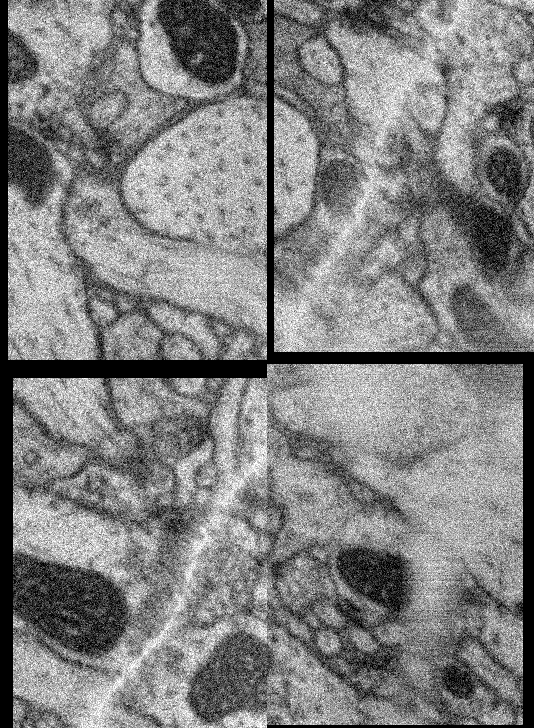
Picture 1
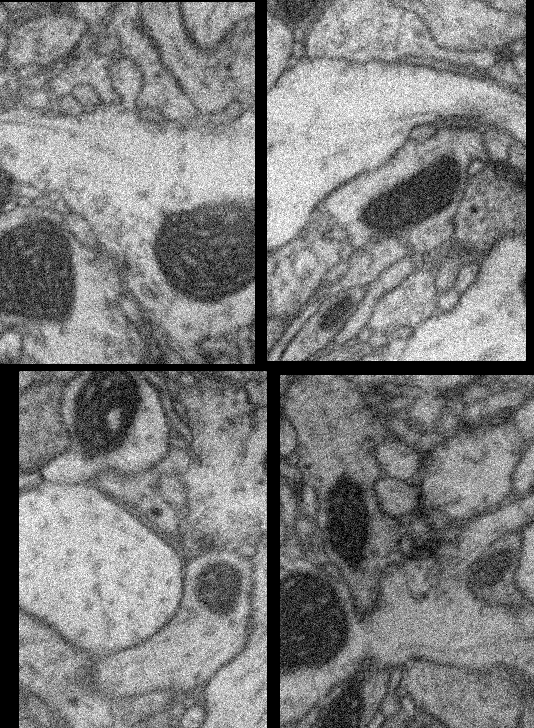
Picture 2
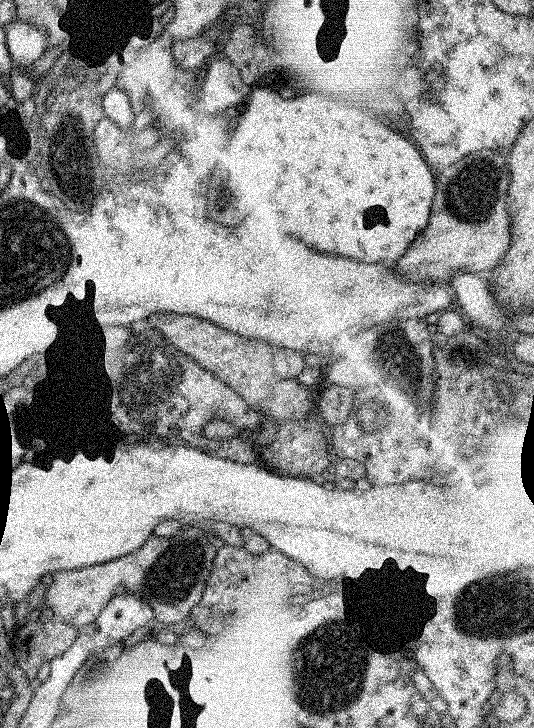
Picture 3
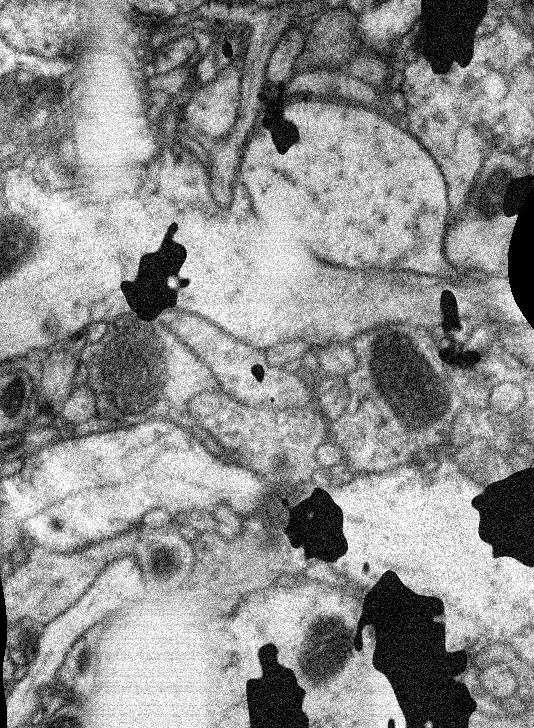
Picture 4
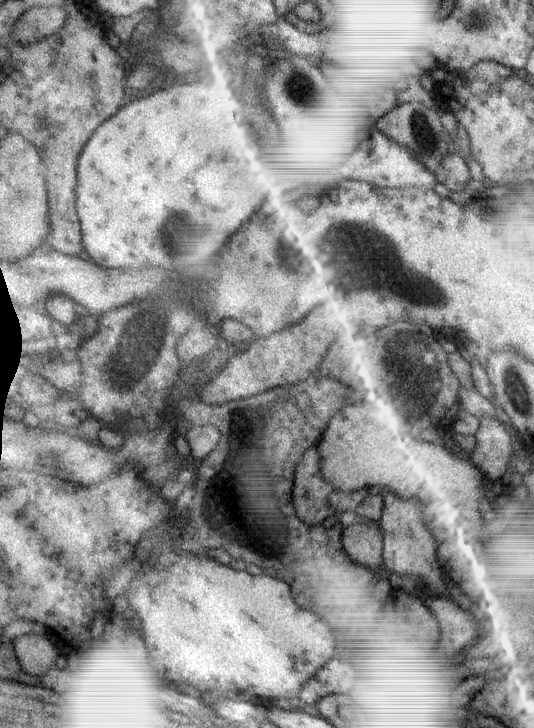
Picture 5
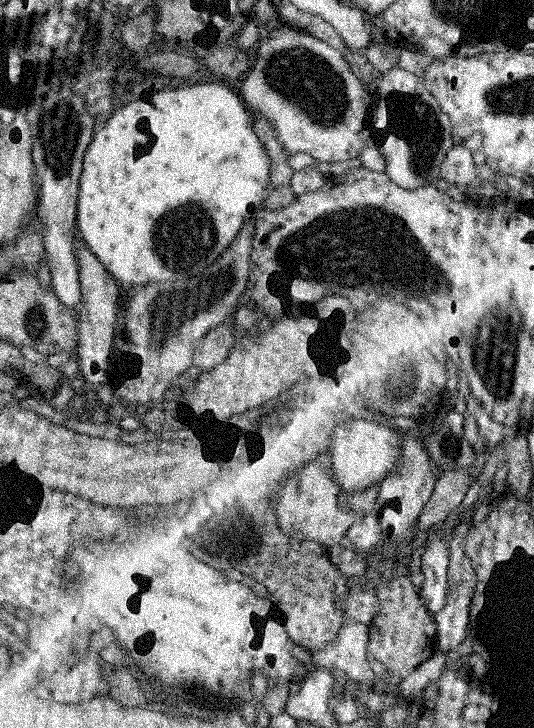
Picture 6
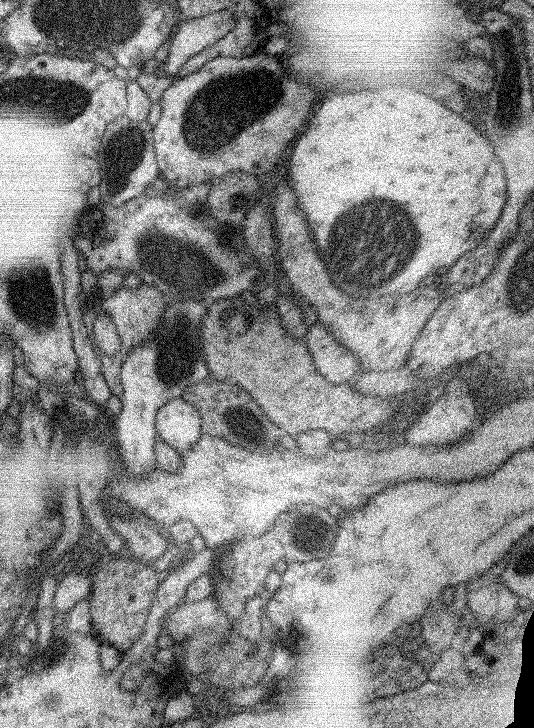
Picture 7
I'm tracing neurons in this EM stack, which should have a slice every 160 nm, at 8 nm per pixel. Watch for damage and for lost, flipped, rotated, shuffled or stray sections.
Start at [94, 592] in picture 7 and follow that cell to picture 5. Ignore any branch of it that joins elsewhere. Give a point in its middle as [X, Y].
[407, 629]

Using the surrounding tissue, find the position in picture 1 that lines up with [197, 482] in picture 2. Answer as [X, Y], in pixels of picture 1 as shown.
[105, 82]

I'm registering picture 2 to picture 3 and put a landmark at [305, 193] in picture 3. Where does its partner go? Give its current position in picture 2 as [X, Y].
[67, 576]

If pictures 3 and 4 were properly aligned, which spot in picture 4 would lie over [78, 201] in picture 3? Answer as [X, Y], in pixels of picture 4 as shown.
[70, 192]

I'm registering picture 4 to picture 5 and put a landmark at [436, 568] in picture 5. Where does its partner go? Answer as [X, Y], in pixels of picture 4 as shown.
[93, 579]

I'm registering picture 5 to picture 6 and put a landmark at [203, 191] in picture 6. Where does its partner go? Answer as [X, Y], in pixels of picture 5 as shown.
[190, 187]

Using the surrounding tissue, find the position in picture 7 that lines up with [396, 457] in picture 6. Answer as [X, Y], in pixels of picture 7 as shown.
[141, 442]

